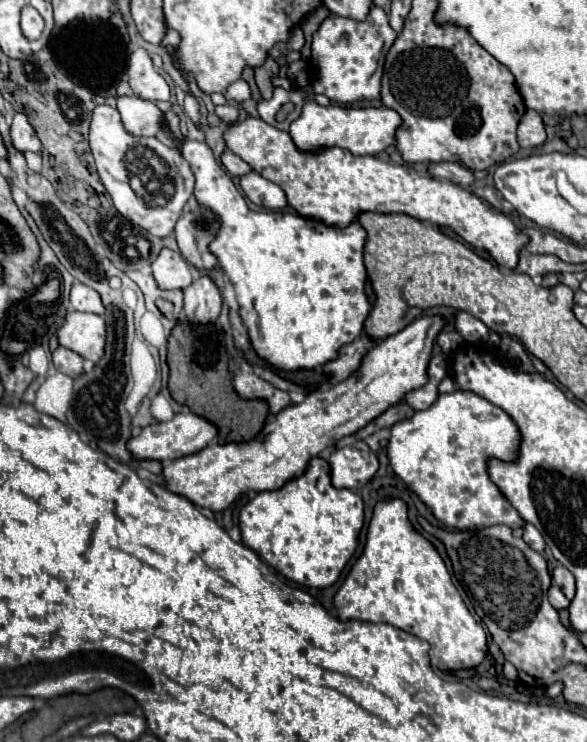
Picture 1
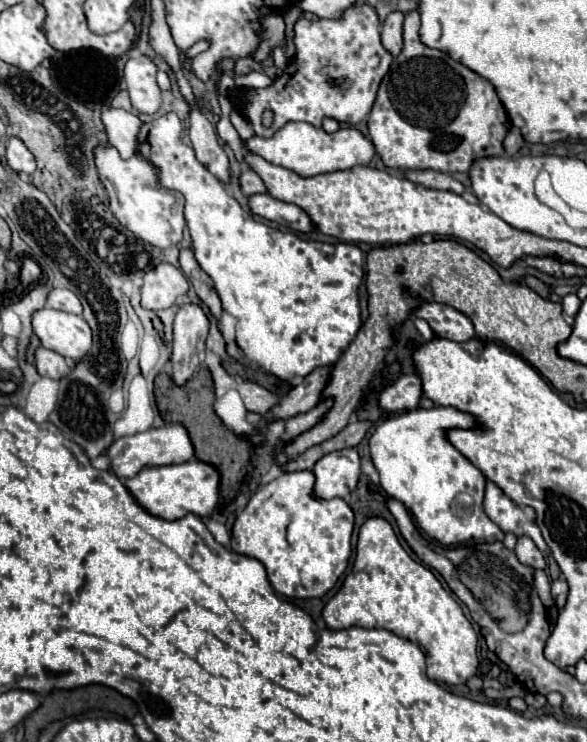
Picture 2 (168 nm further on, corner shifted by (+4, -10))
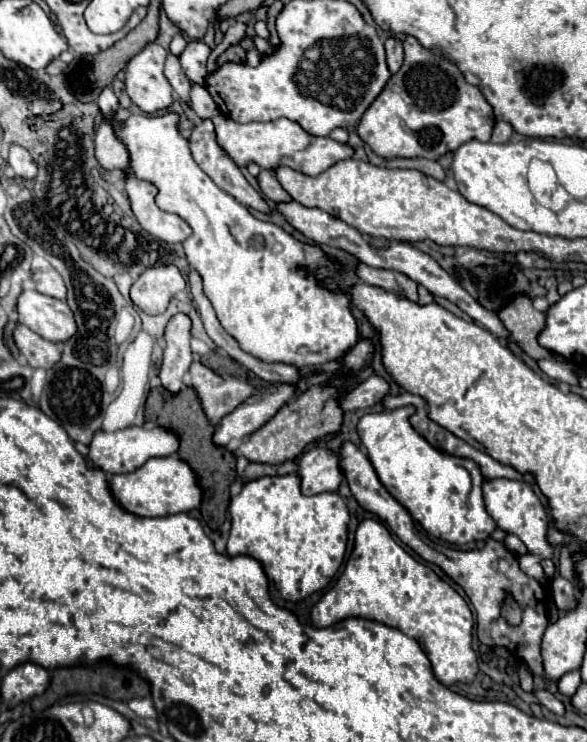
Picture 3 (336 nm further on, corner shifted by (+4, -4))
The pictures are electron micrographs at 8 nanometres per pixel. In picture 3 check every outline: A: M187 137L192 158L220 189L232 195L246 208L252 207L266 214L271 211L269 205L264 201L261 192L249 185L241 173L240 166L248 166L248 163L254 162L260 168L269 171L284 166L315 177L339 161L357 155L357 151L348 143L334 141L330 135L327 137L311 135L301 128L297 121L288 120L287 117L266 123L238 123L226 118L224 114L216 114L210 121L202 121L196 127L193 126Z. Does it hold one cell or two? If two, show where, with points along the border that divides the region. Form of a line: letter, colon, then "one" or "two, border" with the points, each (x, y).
A: two, border (209, 121), (213, 124), (217, 143), (239, 166)

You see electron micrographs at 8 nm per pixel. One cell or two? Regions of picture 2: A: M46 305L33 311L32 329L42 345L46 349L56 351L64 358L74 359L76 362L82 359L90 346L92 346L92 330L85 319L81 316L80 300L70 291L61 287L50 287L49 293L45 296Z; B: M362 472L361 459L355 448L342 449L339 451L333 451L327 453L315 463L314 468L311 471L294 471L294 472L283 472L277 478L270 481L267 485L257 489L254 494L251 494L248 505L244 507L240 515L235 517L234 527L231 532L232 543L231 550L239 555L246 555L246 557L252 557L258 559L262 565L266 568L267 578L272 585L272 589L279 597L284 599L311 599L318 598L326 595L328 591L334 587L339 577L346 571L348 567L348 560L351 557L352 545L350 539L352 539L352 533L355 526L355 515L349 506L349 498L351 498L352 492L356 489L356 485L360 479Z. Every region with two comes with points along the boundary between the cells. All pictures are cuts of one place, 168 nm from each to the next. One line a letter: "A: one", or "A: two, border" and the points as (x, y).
A: two, border (44, 306), (62, 310), (80, 315)
B: two, border (312, 471), (314, 477), (312, 492), (317, 497), (327, 499), (338, 496), (347, 501)

